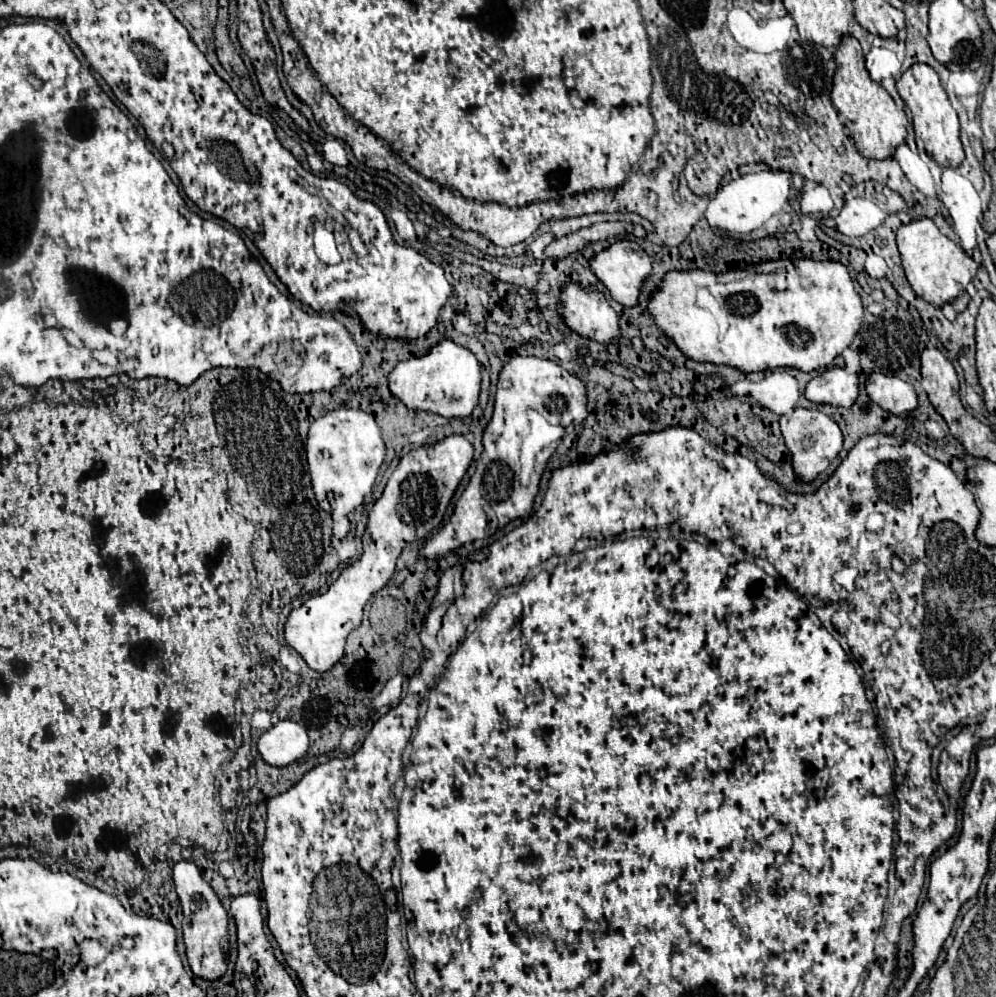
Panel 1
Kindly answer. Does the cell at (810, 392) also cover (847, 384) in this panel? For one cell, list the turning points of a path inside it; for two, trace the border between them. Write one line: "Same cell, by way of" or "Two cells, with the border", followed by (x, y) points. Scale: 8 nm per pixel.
Same cell, by way of (828, 386)

